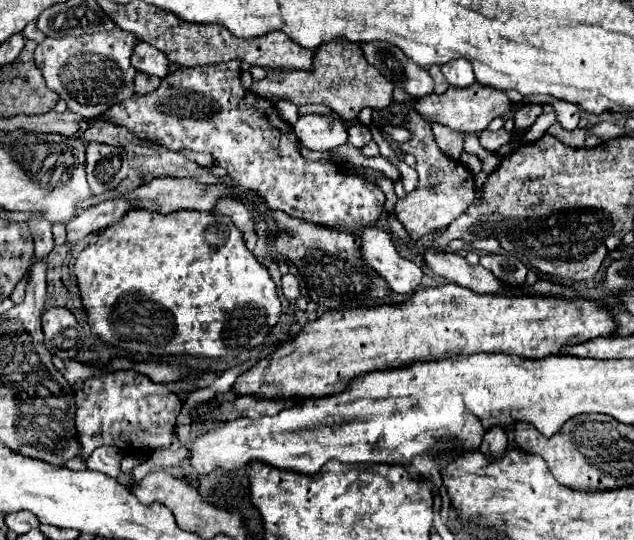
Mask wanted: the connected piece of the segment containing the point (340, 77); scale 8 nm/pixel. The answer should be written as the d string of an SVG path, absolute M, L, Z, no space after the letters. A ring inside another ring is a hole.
M344 39L330 41L316 49L314 57L314 71L288 71L284 81L274 83L270 79L254 81L252 91L262 95L262 99L270 101L292 101L294 105L308 105L308 103L322 103L328 105L340 119L352 121L364 107L370 109L384 109L392 103L394 85L372 67L362 53L358 43L346 43Z

